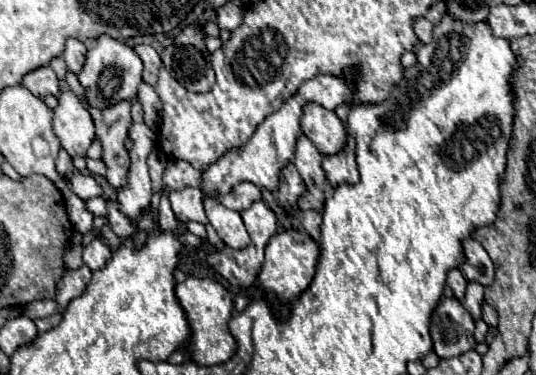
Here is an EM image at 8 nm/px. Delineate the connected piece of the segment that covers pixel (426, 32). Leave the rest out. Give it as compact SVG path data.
M418 16L418 18L414 18L414 32L420 38L420 42L430 42L430 38L432 38L432 24L426 18Z

